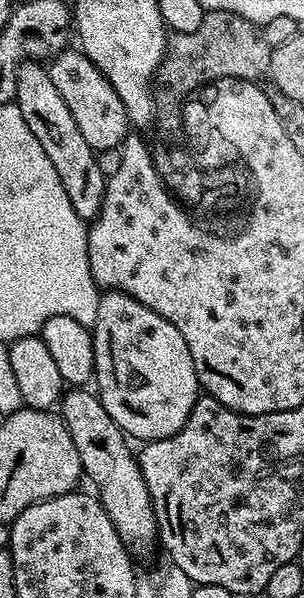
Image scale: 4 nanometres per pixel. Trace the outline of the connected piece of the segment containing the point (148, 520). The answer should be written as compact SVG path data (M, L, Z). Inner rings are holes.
M85 387L70 388L62 396L59 415L64 419L71 435L71 443L75 443L75 451L79 451L81 472L86 478L93 480L92 488L107 511L111 523L115 523L119 539L134 558L147 556L159 541L157 520L134 450L129 450L130 438L117 426L115 419L107 415L107 407L103 407L96 392Z

